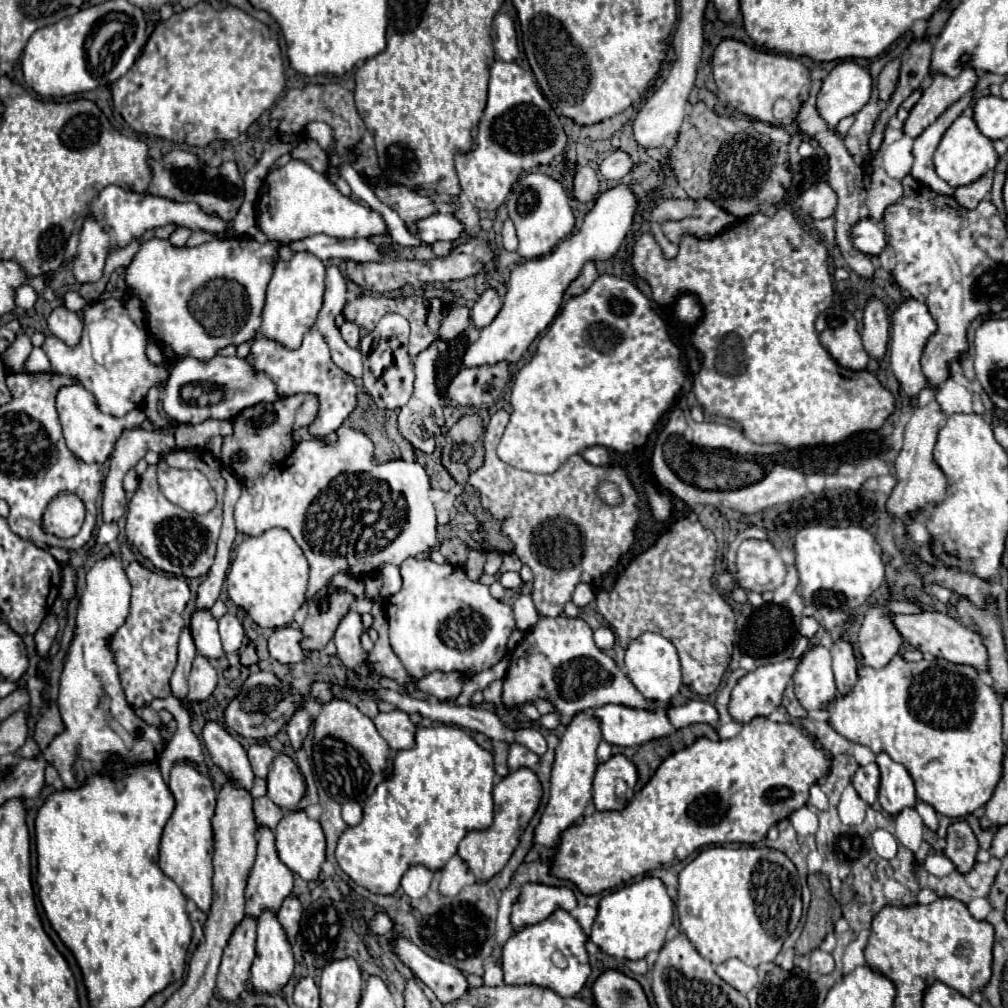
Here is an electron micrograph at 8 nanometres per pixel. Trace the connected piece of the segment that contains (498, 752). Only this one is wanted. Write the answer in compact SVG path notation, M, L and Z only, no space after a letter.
M477 734L475 736L477 744L481 744L481 748L485 748L487 752L493 754L495 758L495 772L503 778L509 774L509 768L507 768L507 750L509 750L509 744L507 742L501 742L501 740L493 740L485 734Z

